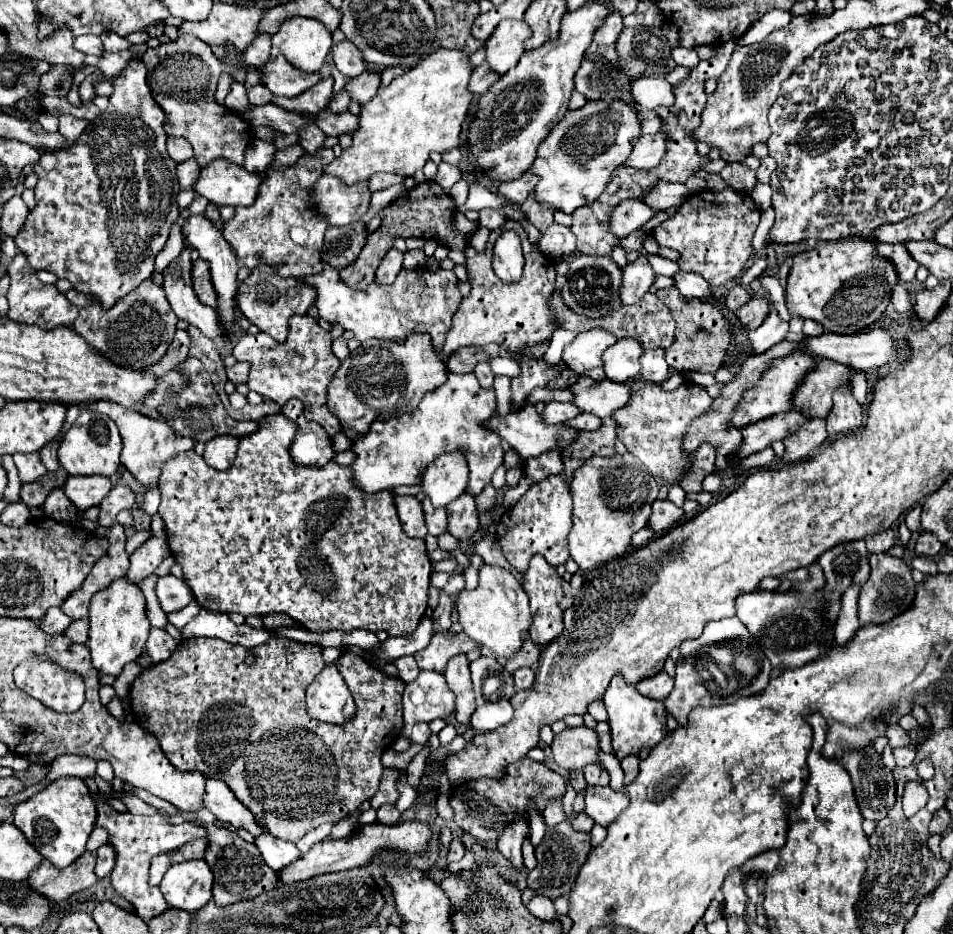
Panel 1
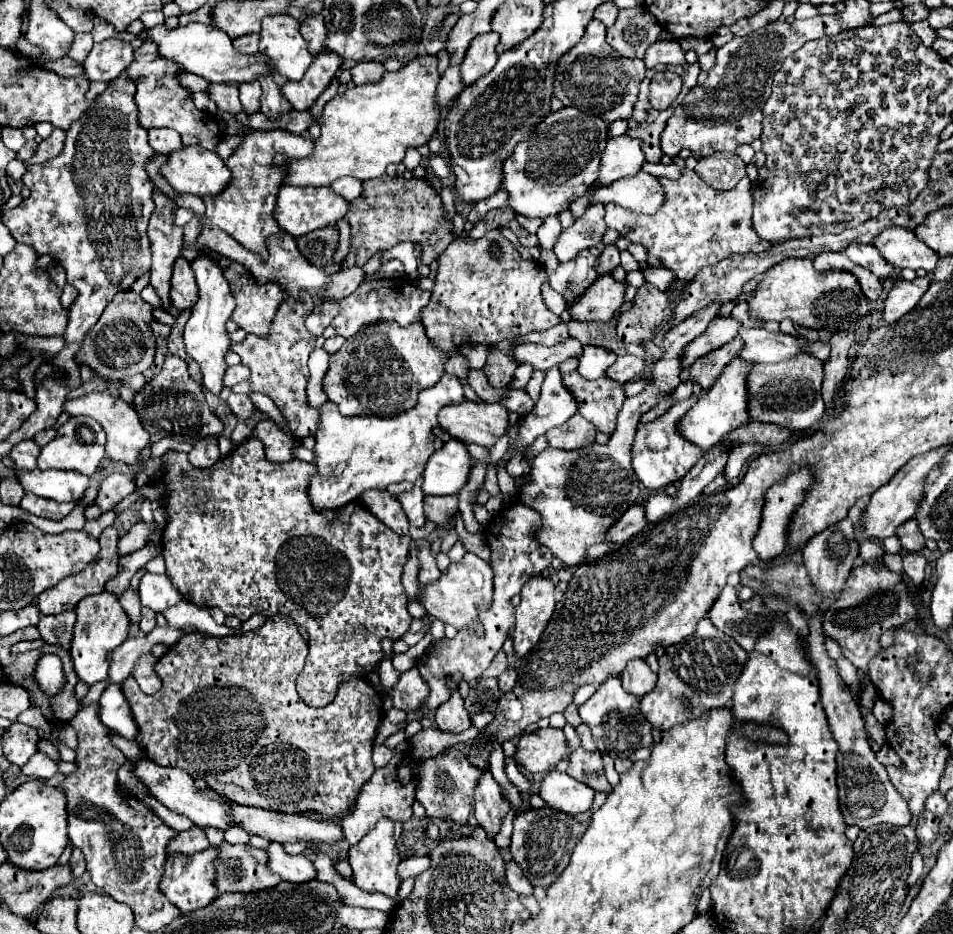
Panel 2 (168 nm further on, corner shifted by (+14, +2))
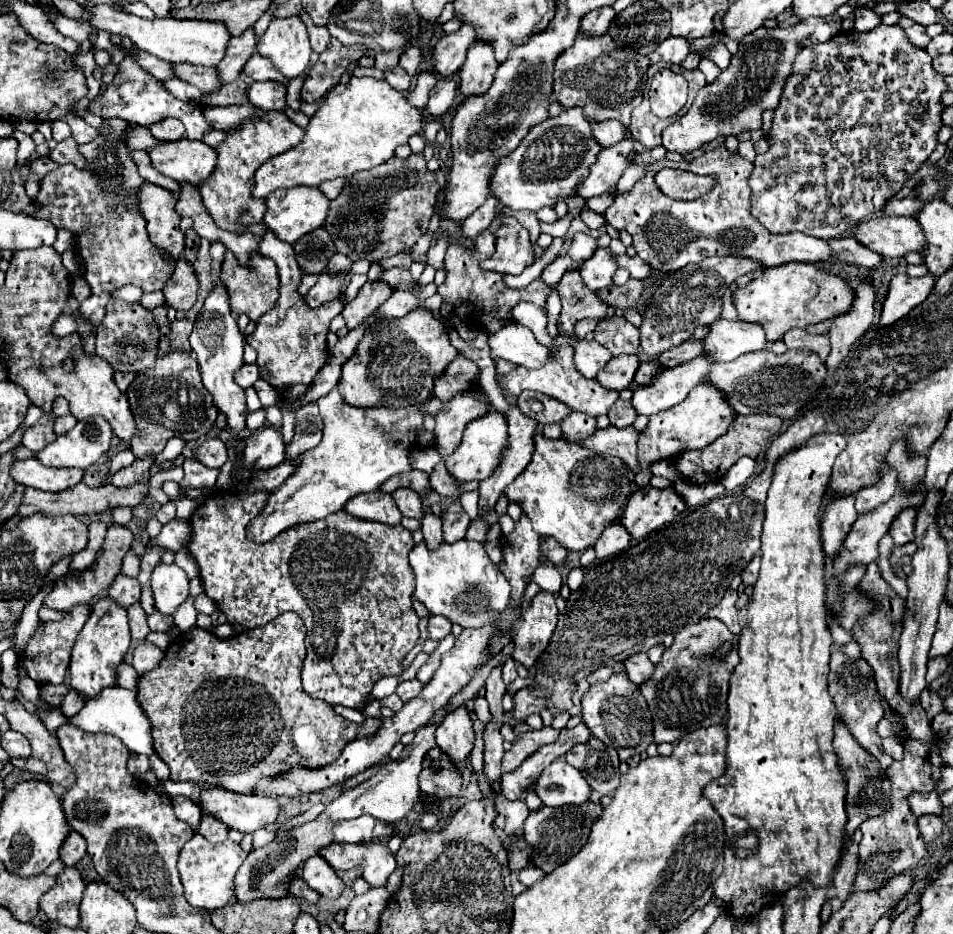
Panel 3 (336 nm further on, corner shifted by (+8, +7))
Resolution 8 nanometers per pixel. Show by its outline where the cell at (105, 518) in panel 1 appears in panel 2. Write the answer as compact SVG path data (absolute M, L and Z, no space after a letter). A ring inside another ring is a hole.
M114 473L110 477L106 477L98 489L98 495L96 495L96 505L102 509L102 511L110 511L118 501L122 501L126 495L134 493L136 489L136 483L130 475L120 475L120 473Z

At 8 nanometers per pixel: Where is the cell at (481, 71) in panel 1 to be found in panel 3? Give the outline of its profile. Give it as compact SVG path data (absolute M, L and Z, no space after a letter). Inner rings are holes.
M440 78L438 84L430 90L426 112L430 116L442 116L450 108L454 96L456 96L456 82L450 78L446 78L446 80Z

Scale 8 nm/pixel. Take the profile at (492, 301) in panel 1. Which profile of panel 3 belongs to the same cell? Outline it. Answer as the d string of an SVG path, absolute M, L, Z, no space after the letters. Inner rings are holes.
M486 230L486 232L482 232L482 234L478 236L476 246L474 246L472 250L464 250L464 248L460 248L460 246L450 244L450 246L448 246L448 252L446 252L446 282L444 282L442 286L438 286L438 294L440 294L446 302L450 302L450 304L452 304L452 300L454 300L454 302L458 302L458 300L468 300L468 302L472 302L474 308L472 308L472 312L470 312L470 318L472 318L478 326L486 328L488 332L496 332L498 328L510 324L510 322L512 322L510 310L512 310L518 302L522 302L522 300L538 304L538 300L536 300L534 296L544 296L544 306L546 306L546 296L548 296L550 290L552 290L548 284L538 282L538 280L532 282L532 284L528 284L526 288L512 290L512 288L506 288L506 284L504 284L504 280L502 280L502 274L482 270L482 268L480 268L480 262L486 260L486 258L490 258L490 254L494 254L494 240L496 240L494 234Z

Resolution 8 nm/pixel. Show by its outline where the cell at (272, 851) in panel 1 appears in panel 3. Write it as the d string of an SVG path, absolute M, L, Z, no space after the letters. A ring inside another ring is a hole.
M310 856L310 860L302 864L302 878L312 890L328 898L338 898L346 888L342 878L336 876L334 868L322 856Z

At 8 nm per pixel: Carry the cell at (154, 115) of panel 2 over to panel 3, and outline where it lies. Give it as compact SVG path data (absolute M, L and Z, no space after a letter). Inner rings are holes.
M130 56L124 58L120 62L120 72L114 76L114 80L106 86L106 90L102 94L98 94L90 104L88 110L100 114L102 118L122 118L128 120L130 124L140 124L140 126L150 126L158 120L164 118L176 118L184 124L186 128L186 138L188 140L202 140L202 136L210 130L210 126L206 124L200 104L194 102L182 102L178 98L174 98L160 80L152 78L148 72L144 72Z

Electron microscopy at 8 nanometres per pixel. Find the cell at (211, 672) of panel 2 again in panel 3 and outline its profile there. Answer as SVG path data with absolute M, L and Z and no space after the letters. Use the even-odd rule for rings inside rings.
M284 612L282 616L274 618L272 622L268 622L264 628L254 628L254 630L244 630L232 638L218 638L216 634L212 634L210 630L198 628L194 626L188 632L182 632L178 638L174 638L162 658L162 662L158 664L156 670L144 674L138 680L138 702L142 706L142 710L146 712L150 724L152 724L152 738L154 738L154 750L156 754L168 764L170 768L170 780L180 782L180 780L192 780L196 784L212 784L212 786L222 786L230 792L240 792L240 794L252 794L256 782L262 776L274 776L278 772L282 772L284 768L292 768L292 766L306 766L306 768L320 768L324 764L332 764L342 748L356 740L356 736L370 736L378 730L380 720L376 718L366 718L364 724L354 724L344 720L342 716L338 716L330 704L320 702L310 698L300 684L300 670L302 670L302 662L306 658L306 646L304 646L304 638L306 638L306 628L302 624L302 620L294 614L294 612Z

